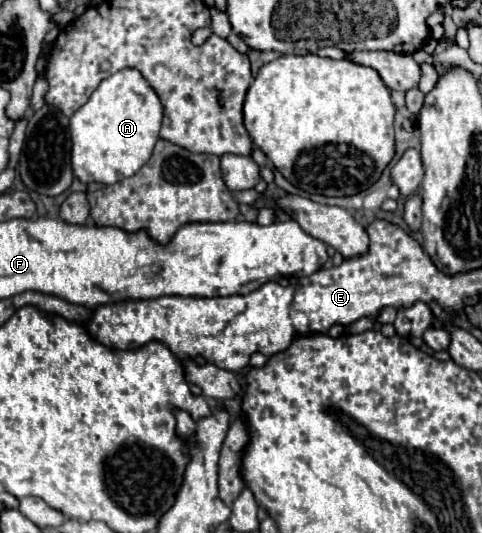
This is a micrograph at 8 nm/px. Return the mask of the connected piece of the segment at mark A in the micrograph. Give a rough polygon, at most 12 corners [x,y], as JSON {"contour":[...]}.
{"contour":[[138,69],[106,77],[70,117],[82,183],[132,177],[164,107]]}

